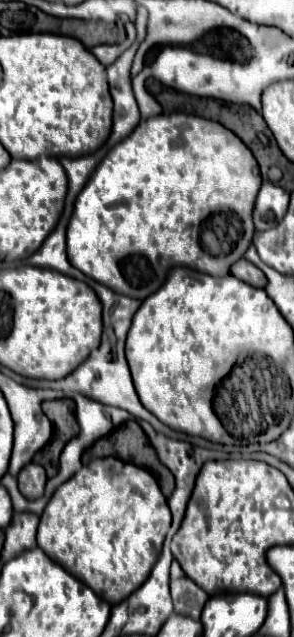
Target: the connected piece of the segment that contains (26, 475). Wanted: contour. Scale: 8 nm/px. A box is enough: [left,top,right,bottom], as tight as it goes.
[19,463,45,499]

